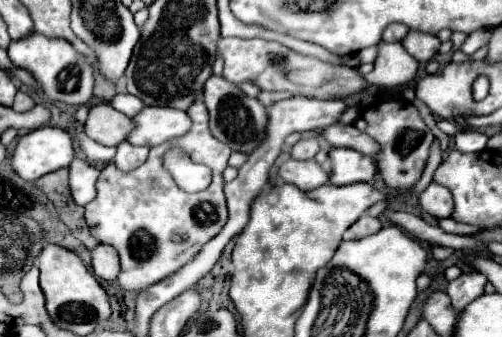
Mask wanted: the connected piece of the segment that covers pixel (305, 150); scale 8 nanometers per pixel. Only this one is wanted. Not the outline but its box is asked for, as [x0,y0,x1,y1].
[291,137,321,159]

